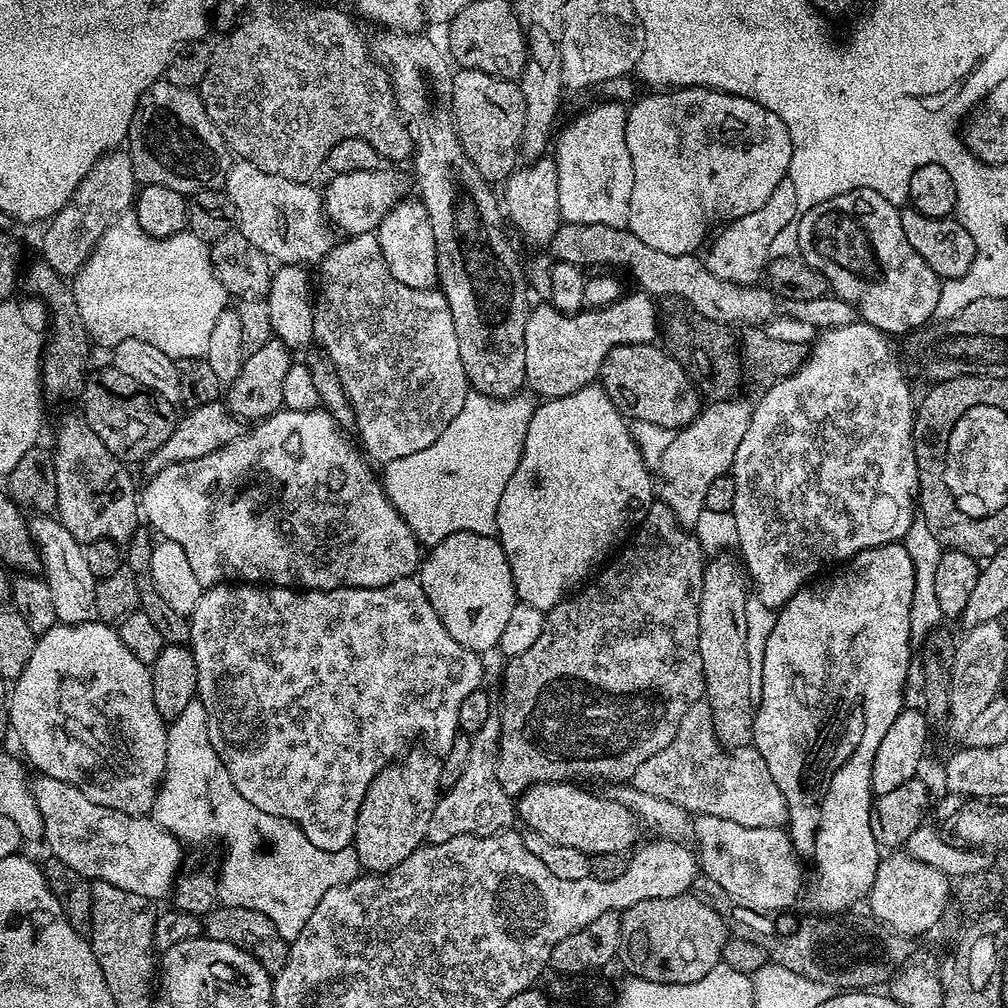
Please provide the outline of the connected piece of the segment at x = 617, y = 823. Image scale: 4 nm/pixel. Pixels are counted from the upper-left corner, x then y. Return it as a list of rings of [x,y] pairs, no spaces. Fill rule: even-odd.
[[[574,782],[530,786],[518,797],[519,819],[525,820],[531,831],[558,842],[560,846],[574,846],[574,850],[582,850],[590,858],[598,854],[627,853],[637,843],[635,840],[642,831],[636,813],[615,798],[607,800],[584,788],[587,787]]]

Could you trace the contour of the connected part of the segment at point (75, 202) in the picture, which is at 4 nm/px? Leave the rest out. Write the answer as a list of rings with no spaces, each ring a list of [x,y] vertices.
[[[124,150],[106,152],[75,188],[66,206],[47,223],[41,257],[60,275],[66,278],[76,275],[96,248],[102,234],[133,207],[137,191],[138,181],[131,155]]]

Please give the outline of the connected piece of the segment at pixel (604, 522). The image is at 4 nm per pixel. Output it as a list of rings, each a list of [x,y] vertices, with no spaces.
[[[590,383],[574,394],[545,399],[541,404],[544,405],[541,408],[539,405],[530,418],[522,458],[518,462],[518,470],[514,470],[510,482],[506,482],[506,490],[502,490],[502,502],[498,502],[498,514],[496,515],[496,536],[510,562],[517,601],[547,610],[560,603],[573,590],[579,589],[613,555],[614,549],[629,539],[633,529],[643,522],[646,518],[646,510],[650,510],[654,499],[654,476],[646,466],[646,462],[642,460],[642,454],[632,437],[629,421],[624,413],[617,410],[614,402],[610,402],[606,390],[601,388],[599,383]]]

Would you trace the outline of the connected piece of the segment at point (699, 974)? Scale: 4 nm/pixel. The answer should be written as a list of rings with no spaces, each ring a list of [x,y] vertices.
[[[685,894],[682,896],[675,896],[674,898],[650,898],[638,902],[634,906],[625,908],[620,918],[620,950],[618,953],[619,959],[624,959],[624,964],[629,968],[633,977],[641,980],[649,980],[650,982],[662,982],[663,984],[685,984],[686,982],[698,982],[698,978],[704,978],[706,974],[710,974],[710,970],[714,970],[714,966],[721,963],[724,955],[724,947],[730,938],[730,928],[724,920],[707,904],[704,900],[699,900],[693,894]]]

